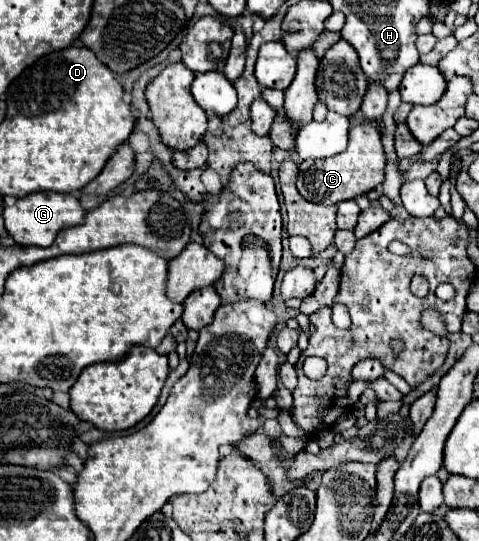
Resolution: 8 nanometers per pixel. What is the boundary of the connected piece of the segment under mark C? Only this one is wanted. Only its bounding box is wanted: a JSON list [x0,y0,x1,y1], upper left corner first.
[296,123,386,205]

